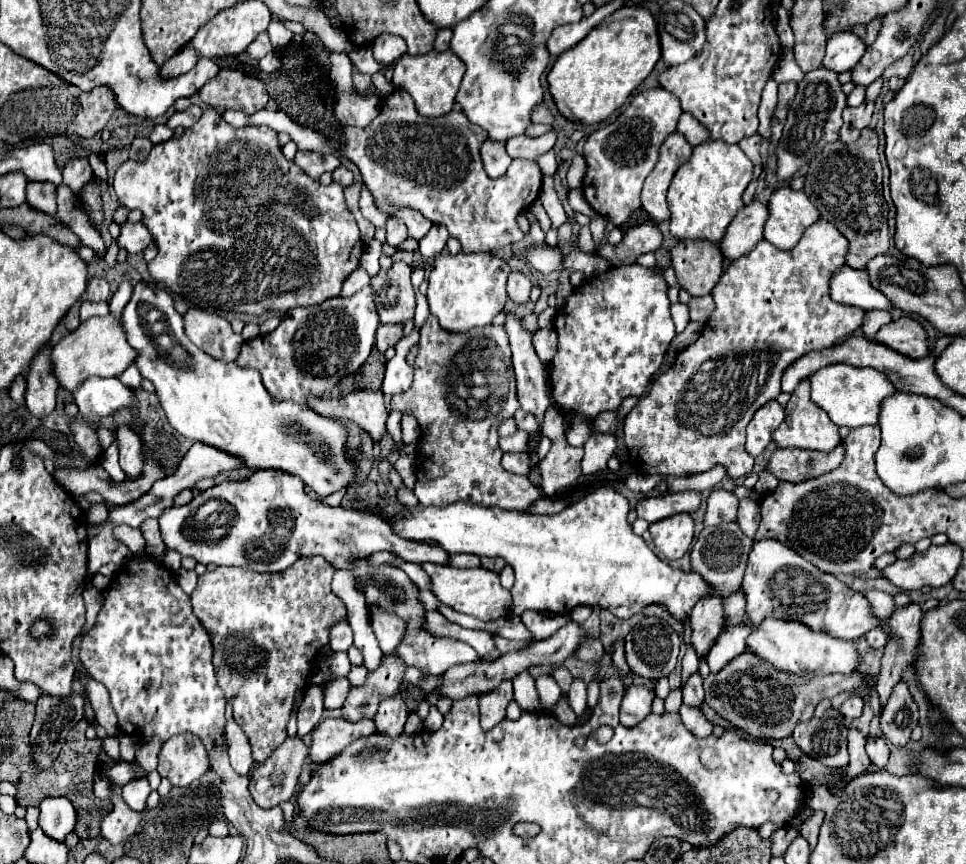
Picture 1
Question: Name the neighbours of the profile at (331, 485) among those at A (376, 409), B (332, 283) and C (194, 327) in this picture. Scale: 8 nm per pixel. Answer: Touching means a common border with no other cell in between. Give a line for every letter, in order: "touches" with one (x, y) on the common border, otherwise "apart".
A: touches (322, 415)
B: touches (169, 291)
C: touches (200, 347)

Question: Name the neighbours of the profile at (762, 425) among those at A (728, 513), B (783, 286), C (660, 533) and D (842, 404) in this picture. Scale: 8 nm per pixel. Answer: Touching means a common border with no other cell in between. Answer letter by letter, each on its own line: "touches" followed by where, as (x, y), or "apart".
A: apart
B: touches (747, 426)
C: apart
D: apart

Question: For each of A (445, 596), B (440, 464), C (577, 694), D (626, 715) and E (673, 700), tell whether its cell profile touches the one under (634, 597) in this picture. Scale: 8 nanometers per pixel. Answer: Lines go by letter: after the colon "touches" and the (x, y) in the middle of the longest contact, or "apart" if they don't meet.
A: touches (511, 599)
B: touches (476, 502)
C: apart
D: apart
E: apart

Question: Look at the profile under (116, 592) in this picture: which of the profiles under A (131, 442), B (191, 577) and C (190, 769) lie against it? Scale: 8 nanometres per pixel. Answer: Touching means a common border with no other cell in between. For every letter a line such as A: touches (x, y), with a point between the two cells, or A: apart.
A: apart
B: touches (179, 585)
C: touches (191, 733)

